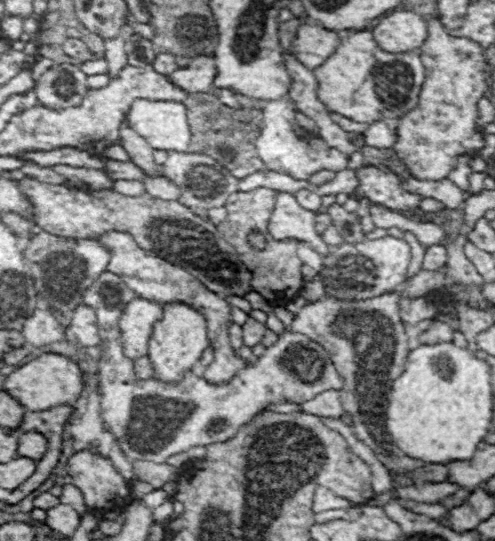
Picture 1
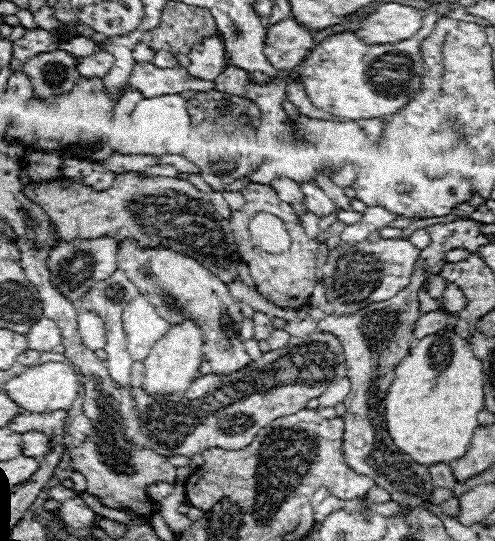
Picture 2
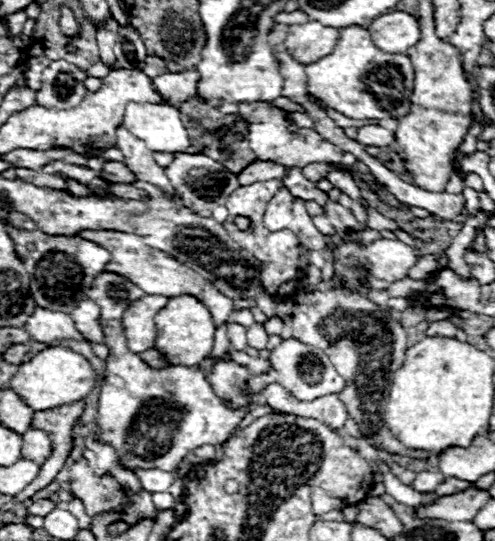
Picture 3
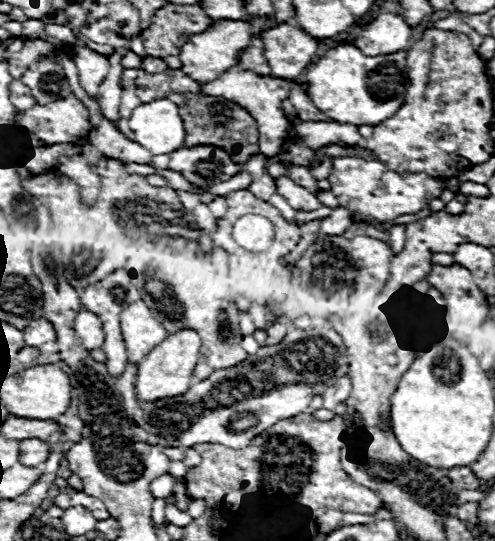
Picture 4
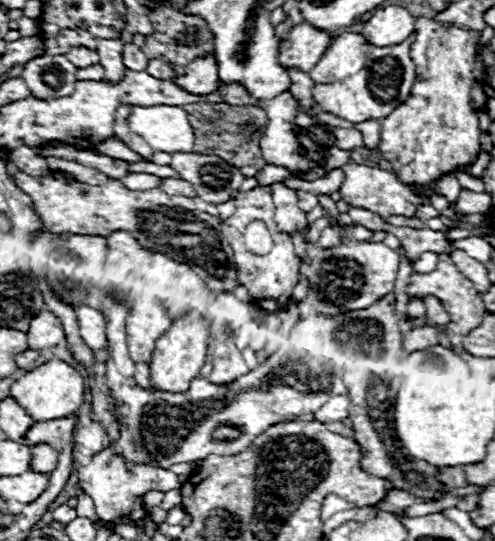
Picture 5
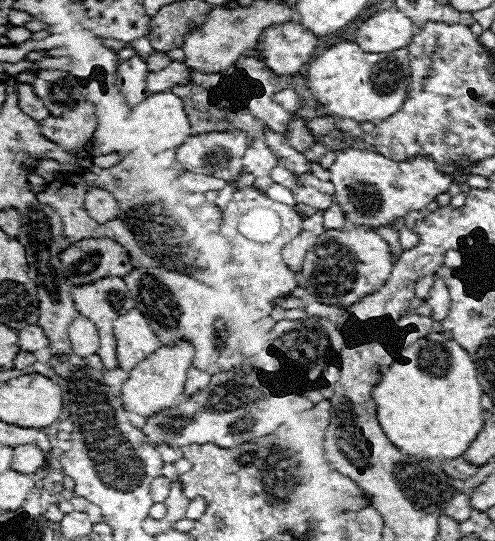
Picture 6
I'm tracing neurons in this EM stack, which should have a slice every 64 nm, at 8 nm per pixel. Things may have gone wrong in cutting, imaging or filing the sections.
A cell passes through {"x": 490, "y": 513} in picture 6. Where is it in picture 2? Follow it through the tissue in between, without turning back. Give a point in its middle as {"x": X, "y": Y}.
{"x": 489, "y": 535}

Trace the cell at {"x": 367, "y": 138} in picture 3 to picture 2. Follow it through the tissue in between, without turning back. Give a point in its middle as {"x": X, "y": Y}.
{"x": 373, "y": 128}

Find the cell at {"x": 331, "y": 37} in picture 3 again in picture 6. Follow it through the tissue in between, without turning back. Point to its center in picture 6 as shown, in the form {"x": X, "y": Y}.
{"x": 286, "y": 48}

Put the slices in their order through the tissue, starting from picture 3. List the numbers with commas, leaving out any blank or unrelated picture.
3, 1, 5, 2, 4, 6

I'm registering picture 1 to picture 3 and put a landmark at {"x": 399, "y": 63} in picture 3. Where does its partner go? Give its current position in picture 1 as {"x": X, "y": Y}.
{"x": 407, "y": 61}

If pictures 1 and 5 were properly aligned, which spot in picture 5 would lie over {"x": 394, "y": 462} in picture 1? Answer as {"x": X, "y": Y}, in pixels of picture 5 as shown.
{"x": 404, "y": 465}

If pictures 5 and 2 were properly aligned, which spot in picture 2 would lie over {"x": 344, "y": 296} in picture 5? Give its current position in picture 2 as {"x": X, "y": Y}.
{"x": 365, "y": 289}

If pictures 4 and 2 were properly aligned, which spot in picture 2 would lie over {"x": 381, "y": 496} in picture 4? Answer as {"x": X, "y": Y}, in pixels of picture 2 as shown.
{"x": 370, "y": 488}

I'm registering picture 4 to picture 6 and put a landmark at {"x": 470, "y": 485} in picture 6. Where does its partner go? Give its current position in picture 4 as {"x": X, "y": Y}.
{"x": 482, "y": 495}

